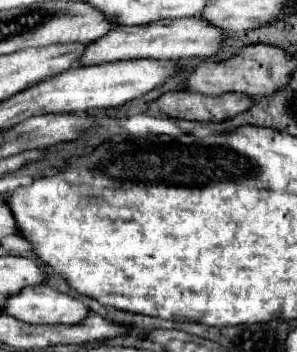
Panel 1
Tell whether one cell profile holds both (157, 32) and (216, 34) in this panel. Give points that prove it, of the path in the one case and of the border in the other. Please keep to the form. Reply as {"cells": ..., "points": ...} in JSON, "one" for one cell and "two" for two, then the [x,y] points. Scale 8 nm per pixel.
{"cells":"one","points":[[187,34]]}

